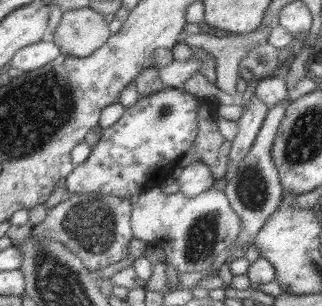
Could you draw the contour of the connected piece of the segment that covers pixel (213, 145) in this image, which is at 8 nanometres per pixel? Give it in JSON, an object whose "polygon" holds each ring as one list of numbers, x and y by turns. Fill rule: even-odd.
{"polygon":[[200,98,197,100,198,133,192,146,179,159,178,166,184,168,193,161,201,161,210,168,212,177,219,182,226,173,231,142,226,141,216,127,218,102]]}

